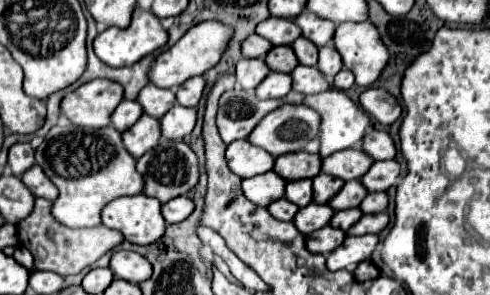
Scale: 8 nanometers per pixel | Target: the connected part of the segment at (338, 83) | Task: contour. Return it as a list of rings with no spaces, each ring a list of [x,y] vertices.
[[[342,69],[342,71],[334,77],[334,87],[336,87],[336,89],[346,91],[346,89],[350,89],[352,85],[354,85],[354,75],[352,75],[348,69]]]

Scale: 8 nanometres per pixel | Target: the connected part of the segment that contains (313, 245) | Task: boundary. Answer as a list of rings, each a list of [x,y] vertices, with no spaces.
[[[326,225],[306,237],[306,249],[310,253],[326,255],[326,253],[334,251],[338,245],[342,245],[344,237],[346,237],[346,233],[342,229],[334,229],[334,227]]]

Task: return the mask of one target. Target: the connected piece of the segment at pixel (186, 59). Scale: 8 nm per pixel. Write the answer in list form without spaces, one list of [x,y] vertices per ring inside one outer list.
[[[204,21],[194,25],[192,29],[186,31],[186,35],[180,37],[180,41],[170,47],[168,51],[162,51],[156,61],[152,63],[150,71],[148,71],[148,79],[152,85],[158,85],[162,89],[172,89],[182,85],[186,79],[202,75],[204,71],[208,71],[210,67],[214,67],[220,59],[220,55],[224,53],[224,47],[228,43],[228,39],[232,37],[230,27],[218,23],[218,21]]]

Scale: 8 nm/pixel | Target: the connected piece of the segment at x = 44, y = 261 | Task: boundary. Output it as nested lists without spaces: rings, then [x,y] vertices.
[[[36,199],[34,209],[28,217],[18,221],[18,239],[20,243],[34,255],[34,269],[48,269],[62,277],[80,273],[94,261],[98,261],[104,253],[114,249],[118,243],[122,243],[122,233],[114,229],[106,229],[104,225],[96,225],[90,229],[70,229],[64,225],[58,225],[50,217],[50,201]]]

